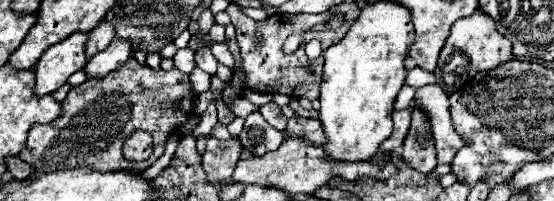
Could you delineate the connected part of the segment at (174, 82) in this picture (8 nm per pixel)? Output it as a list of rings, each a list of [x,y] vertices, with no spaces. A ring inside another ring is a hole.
[[[130,58],[122,68],[110,72],[102,80],[86,80],[84,84],[72,88],[62,102],[62,114],[50,122],[50,124],[34,124],[28,132],[28,140],[24,144],[24,150],[20,150],[20,160],[30,164],[38,172],[56,172],[56,170],[70,170],[70,168],[92,168],[98,172],[142,172],[150,164],[154,164],[164,154],[166,138],[190,118],[192,110],[196,106],[196,96],[190,90],[190,80],[180,70],[158,70],[154,72],[148,66],[140,66],[134,58]],[[134,130],[146,130],[154,136],[154,154],[146,162],[130,162],[122,156],[122,140],[130,136]]]

